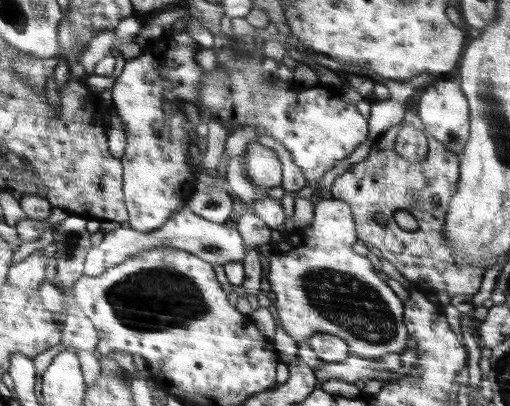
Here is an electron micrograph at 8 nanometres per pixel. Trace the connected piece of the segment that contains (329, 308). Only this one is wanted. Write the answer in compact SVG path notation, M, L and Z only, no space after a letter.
M323 194L323 199L314 202L313 220L306 228L304 239L298 249L286 249L271 255L273 246L265 247L269 268L267 278L271 286L271 298L278 311L277 319L282 329L294 338L294 341L309 340L310 336L320 332L340 336L350 345L351 353L368 360L375 360L386 354L400 355L406 347L408 330L406 318L402 316L400 297L378 277L369 259L353 251L359 241L355 216L348 202Z

